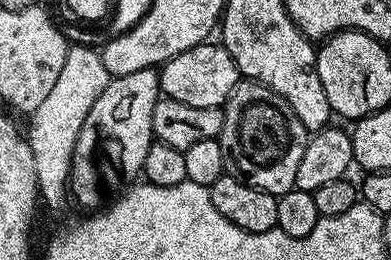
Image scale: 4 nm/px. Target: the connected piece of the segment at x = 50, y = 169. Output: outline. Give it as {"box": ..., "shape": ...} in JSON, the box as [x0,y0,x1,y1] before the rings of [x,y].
{"box":[25,46,112,203],"shape":[[[69,46],[68,55],[65,57],[65,65],[62,66],[61,73],[58,74],[57,81],[54,82],[50,94],[46,95],[46,100],[38,106],[37,110],[29,115],[31,128],[26,128],[25,134],[27,144],[33,149],[33,161],[37,169],[37,181],[39,182],[39,194],[51,203],[59,203],[69,195],[69,180],[71,177],[71,158],[73,149],[77,145],[77,133],[81,133],[81,125],[85,125],[85,117],[89,117],[89,109],[93,109],[93,101],[105,93],[105,85],[109,85],[112,80],[109,69],[105,69],[105,61],[98,50],[91,47]]]}

